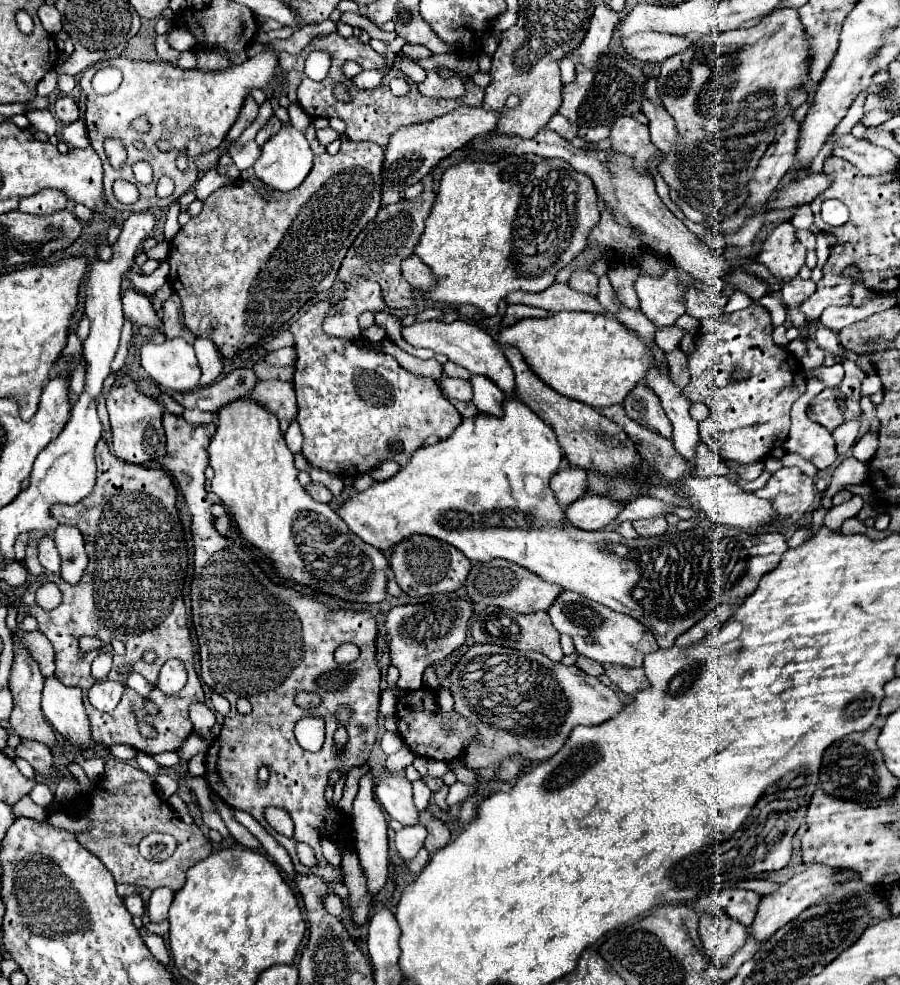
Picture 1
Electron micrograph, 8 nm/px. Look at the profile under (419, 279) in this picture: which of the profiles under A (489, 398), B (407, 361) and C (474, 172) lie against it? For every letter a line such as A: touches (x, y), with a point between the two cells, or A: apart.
A: apart
B: apart
C: touches (430, 269)

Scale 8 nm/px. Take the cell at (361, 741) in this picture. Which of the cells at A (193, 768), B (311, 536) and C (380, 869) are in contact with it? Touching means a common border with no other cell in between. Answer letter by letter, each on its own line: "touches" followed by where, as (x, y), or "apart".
A: touches (205, 765)
B: touches (208, 443)
C: touches (350, 827)

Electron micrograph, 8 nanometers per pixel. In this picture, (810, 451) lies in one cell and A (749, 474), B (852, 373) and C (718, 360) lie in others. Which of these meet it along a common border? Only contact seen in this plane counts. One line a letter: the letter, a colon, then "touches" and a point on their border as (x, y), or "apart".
A: apart
B: touches (811, 418)
C: touches (791, 407)

